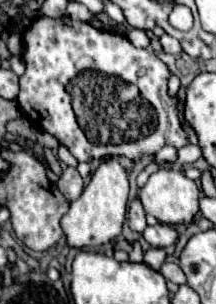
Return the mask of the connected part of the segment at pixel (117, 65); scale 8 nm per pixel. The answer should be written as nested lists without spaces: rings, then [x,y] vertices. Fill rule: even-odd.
[[[69,16],[35,18],[23,32],[23,44],[25,72],[19,82],[19,108],[33,128],[47,130],[63,146],[67,146],[67,150],[79,162],[91,162],[93,158],[103,160],[107,156],[125,156],[133,162],[139,162],[143,154],[155,154],[165,144],[175,148],[189,144],[187,132],[179,120],[177,98],[169,96],[167,92],[167,80],[171,72],[151,50],[133,46],[127,36],[97,30],[91,24],[71,20]],[[83,70],[99,70],[99,74],[111,74],[111,78],[123,78],[123,82],[139,86],[139,94],[143,94],[143,98],[155,106],[155,130],[151,130],[147,138],[139,138],[139,142],[119,142],[119,146],[91,146],[91,142],[87,142],[87,134],[83,134],[83,130],[79,130],[79,122],[75,122],[71,94],[67,94],[67,82],[71,82],[75,74],[83,74]]]

